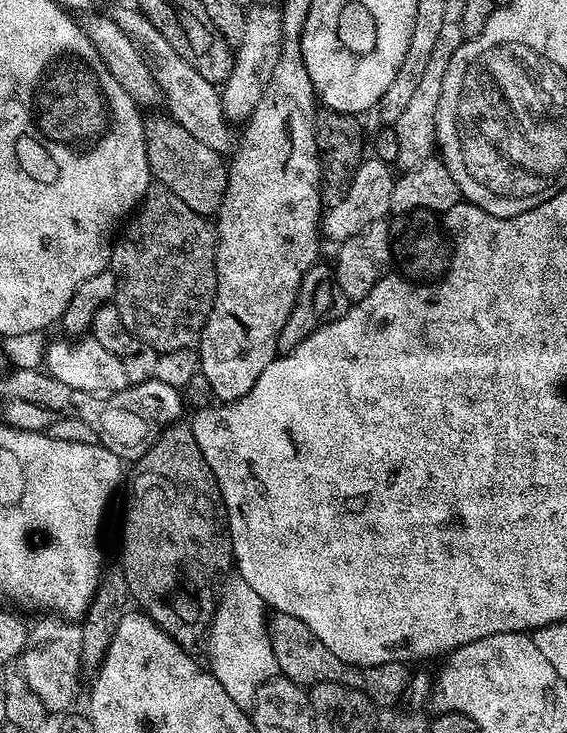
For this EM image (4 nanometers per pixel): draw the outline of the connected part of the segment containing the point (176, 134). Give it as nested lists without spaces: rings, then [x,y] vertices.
[[[168,114],[156,116],[153,120],[145,119],[144,144],[148,148],[148,165],[159,183],[178,194],[178,198],[182,198],[182,202],[186,202],[186,206],[200,216],[211,217],[220,211],[228,181],[228,164],[223,155],[198,142],[193,134]]]

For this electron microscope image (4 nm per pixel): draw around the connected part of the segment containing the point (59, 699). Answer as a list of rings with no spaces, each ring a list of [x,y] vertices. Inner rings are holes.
[[[44,614],[28,630],[28,643],[24,645],[18,664],[28,685],[38,698],[42,698],[49,713],[64,714],[69,711],[72,699],[80,688],[82,669],[82,630],[80,624],[59,614]]]

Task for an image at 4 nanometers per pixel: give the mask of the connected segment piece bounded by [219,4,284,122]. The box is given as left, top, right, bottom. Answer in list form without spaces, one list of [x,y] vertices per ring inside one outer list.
[[[256,4],[245,11],[244,17],[246,27],[242,33],[242,42],[234,46],[230,78],[226,78],[219,89],[224,119],[228,122],[247,121],[254,106],[258,106],[258,98],[262,98],[266,90],[266,82],[270,82],[270,74],[274,74],[274,66],[278,66],[284,41],[282,18],[277,5]]]

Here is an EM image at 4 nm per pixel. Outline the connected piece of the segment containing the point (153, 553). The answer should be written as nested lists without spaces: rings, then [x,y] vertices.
[[[184,422],[168,425],[150,450],[146,450],[146,454],[131,468],[126,480],[128,497],[124,500],[124,529],[120,532],[118,567],[126,578],[128,595],[135,607],[182,647],[195,649],[195,644],[207,637],[208,625],[216,610],[218,588],[212,583],[219,572],[231,569],[234,564],[228,535],[228,507],[224,505],[212,468],[198,446],[195,431],[189,425],[187,428]]]

